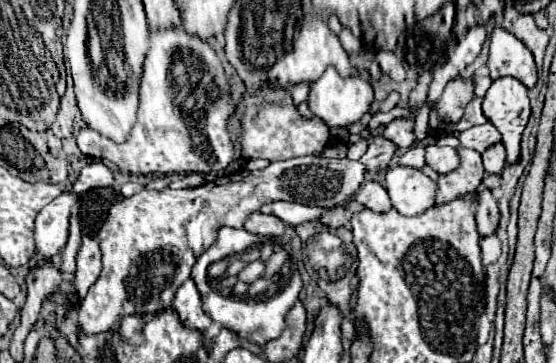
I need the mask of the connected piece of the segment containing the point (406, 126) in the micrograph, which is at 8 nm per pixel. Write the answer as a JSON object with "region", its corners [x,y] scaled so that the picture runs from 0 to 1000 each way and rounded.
{"region":[[[721,325],[721,331],[707,331],[703,342],[692,347],[689,375],[696,386],[703,386],[714,408],[736,408],[746,391],[746,369],[743,369],[743,342],[746,325]]]}

